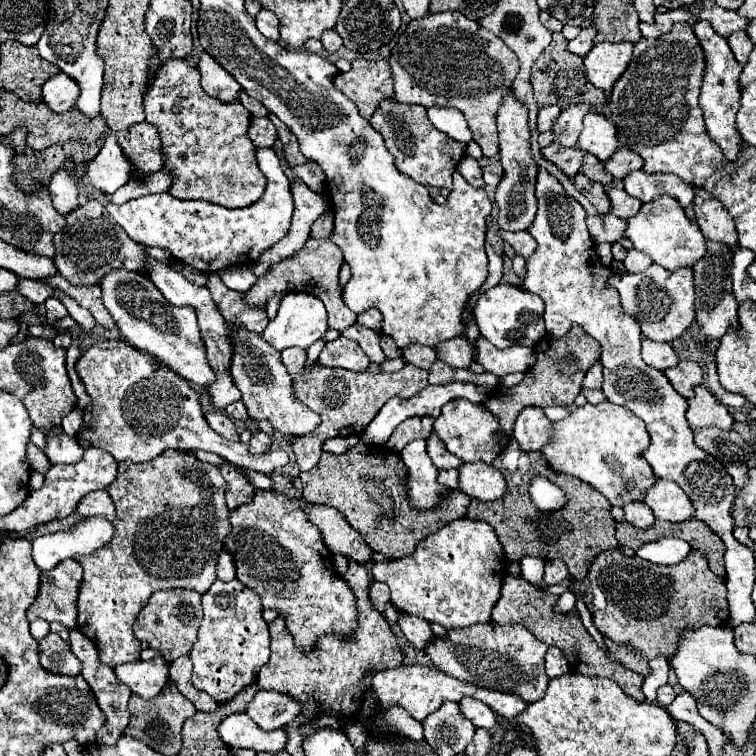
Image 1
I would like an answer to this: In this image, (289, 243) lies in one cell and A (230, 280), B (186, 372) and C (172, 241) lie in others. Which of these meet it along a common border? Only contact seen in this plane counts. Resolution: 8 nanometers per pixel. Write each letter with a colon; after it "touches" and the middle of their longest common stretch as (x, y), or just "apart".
A: touches (251, 272)
B: apart
C: touches (288, 229)

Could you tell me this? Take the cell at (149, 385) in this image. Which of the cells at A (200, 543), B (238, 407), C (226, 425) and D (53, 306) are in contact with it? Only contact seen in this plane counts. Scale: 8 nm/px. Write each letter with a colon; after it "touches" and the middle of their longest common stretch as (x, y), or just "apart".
A: touches (157, 456)
B: apart
C: touches (217, 432)
D: apart

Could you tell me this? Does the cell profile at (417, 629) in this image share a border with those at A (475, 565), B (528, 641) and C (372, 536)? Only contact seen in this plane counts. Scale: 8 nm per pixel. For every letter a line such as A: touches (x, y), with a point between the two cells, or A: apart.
A: touches (415, 615)
B: touches (427, 642)
C: apart

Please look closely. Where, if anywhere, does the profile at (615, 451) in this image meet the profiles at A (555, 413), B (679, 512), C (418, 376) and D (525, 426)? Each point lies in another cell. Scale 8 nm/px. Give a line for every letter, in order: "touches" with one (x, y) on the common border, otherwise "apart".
A: touches (562, 419)
B: touches (648, 489)
C: apart
D: touches (552, 436)

